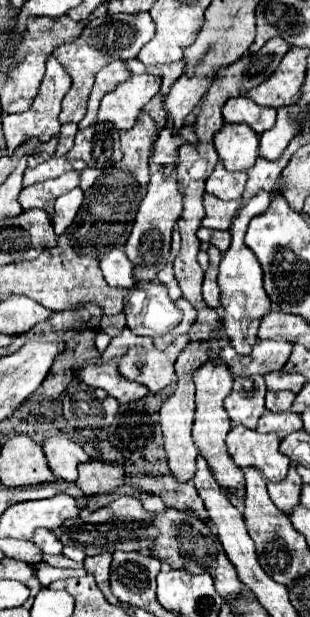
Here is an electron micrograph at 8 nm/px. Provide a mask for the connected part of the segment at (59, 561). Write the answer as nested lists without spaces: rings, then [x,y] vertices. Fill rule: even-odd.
[[[44,555],[42,561],[52,565],[52,567],[72,567],[72,569],[80,569],[82,567],[82,563],[76,563],[76,561],[68,559],[68,557],[64,557],[64,555]]]

